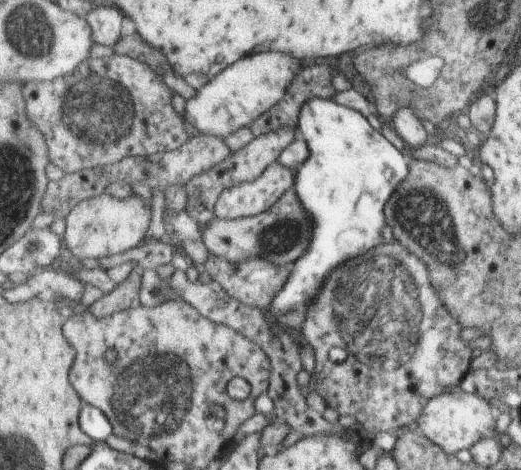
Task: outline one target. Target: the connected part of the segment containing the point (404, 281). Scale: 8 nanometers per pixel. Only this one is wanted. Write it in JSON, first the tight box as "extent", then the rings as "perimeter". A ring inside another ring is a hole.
{"extent":[300,239,473,435],"perimeter":[[[395,239],[389,243],[377,244],[375,248],[367,250],[365,254],[359,254],[359,256],[339,265],[334,271],[330,272],[327,279],[323,280],[321,288],[319,288],[319,294],[306,305],[305,318],[300,326],[300,333],[313,349],[315,355],[315,364],[313,371],[309,374],[307,392],[314,391],[323,398],[327,407],[336,409],[340,412],[340,415],[353,415],[357,424],[361,425],[369,435],[376,432],[398,435],[403,429],[410,428],[411,424],[422,415],[425,405],[433,397],[445,393],[449,386],[462,386],[463,380],[472,371],[473,359],[471,356],[473,356],[473,349],[471,349],[471,344],[461,338],[463,325],[448,311],[447,306],[440,299],[439,293],[436,292],[436,287],[432,284],[428,264]]]}

